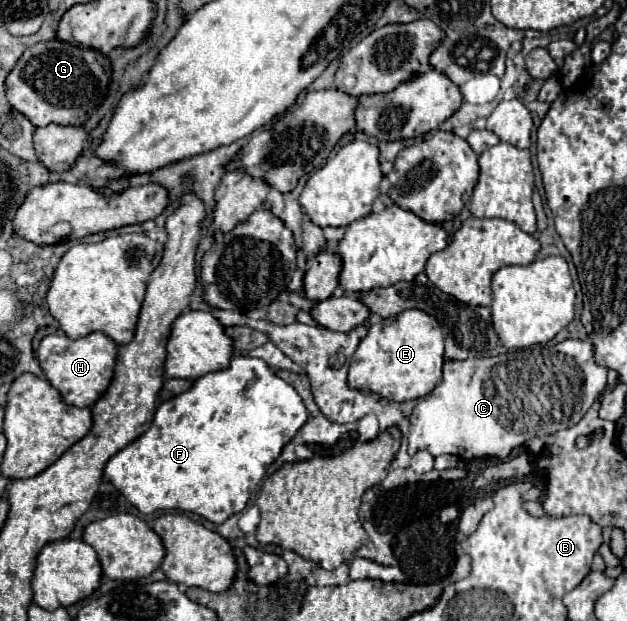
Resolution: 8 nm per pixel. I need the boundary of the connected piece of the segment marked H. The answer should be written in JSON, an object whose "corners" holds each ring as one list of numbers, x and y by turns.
{"corners":[[90,333,80,339,66,335,48,335,42,339,36,355,46,373,46,379,62,393,64,401,76,407,92,407,114,379,118,343,104,333]]}

